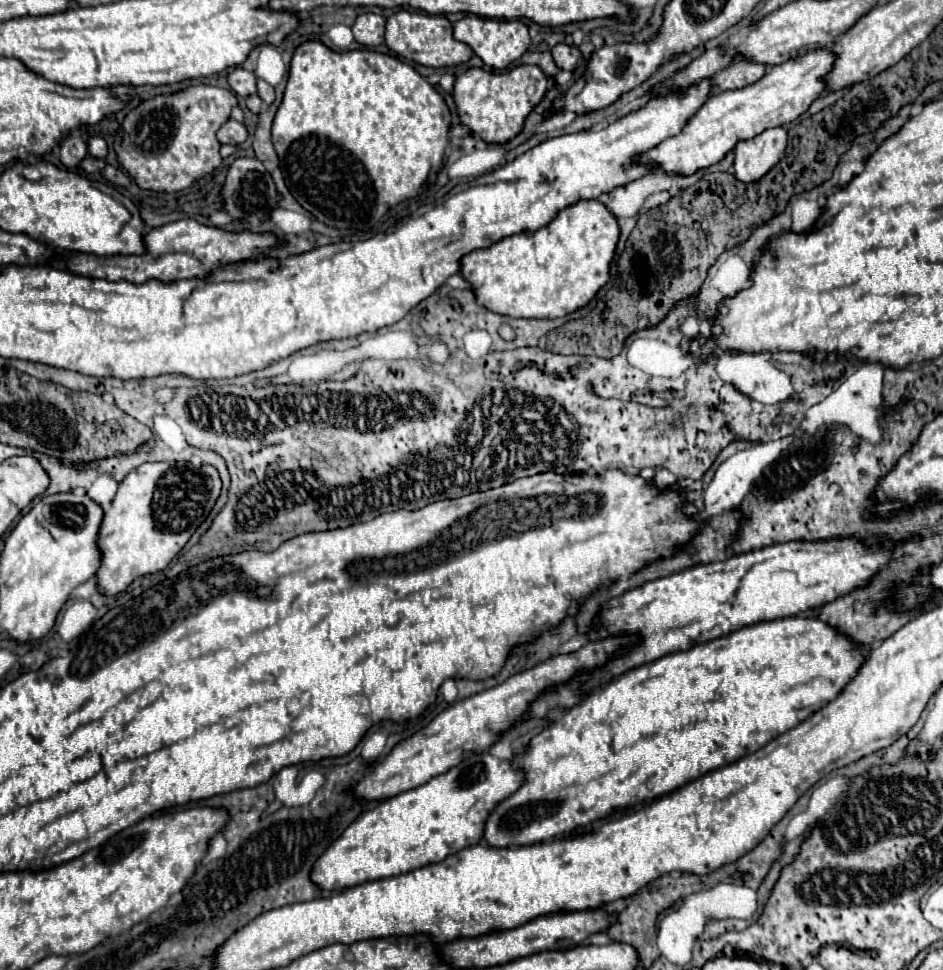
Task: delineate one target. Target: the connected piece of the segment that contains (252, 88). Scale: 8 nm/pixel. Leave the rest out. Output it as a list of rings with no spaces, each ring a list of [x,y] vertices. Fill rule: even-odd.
[[[240,66],[234,68],[228,74],[228,84],[242,98],[246,98],[250,94],[256,94],[256,74],[254,72],[248,72],[248,70],[240,68]]]

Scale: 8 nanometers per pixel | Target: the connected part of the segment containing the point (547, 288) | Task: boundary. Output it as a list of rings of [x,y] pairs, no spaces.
[[[580,200],[580,202],[574,202],[572,206],[566,206],[564,210],[560,210],[552,222],[548,222],[544,228],[536,230],[536,232],[522,232],[522,234],[516,234],[516,236],[510,236],[510,238],[504,238],[496,244],[492,244],[490,248],[484,248],[484,250],[474,250],[470,254],[466,254],[464,258],[460,258],[460,274],[462,278],[470,284],[474,296],[476,296],[476,302],[482,304],[484,308],[496,312],[496,314],[502,314],[502,316],[510,316],[510,318],[558,318],[558,316],[566,316],[582,306],[586,306],[594,296],[596,292],[608,282],[610,278],[610,262],[614,258],[614,250],[616,250],[616,242],[618,242],[618,236],[620,236],[620,230],[618,230],[618,222],[616,218],[612,216],[612,212],[598,200]]]

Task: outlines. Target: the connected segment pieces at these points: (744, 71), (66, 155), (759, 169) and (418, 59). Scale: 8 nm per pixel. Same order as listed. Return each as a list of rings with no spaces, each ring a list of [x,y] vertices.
[[[736,56],[728,68],[718,70],[712,76],[712,86],[718,90],[736,90],[750,86],[758,82],[766,72],[766,64],[758,64],[754,60],[746,60],[742,56]]]
[[[80,134],[78,136],[66,136],[60,142],[60,162],[66,168],[76,168],[86,154],[88,154],[88,148],[86,148],[86,142],[82,140]]]
[[[776,126],[760,132],[756,138],[740,140],[734,148],[734,172],[742,182],[760,180],[786,150],[786,130]]]
[[[400,10],[386,20],[386,46],[410,62],[432,68],[456,66],[460,62],[468,62],[472,56],[472,48],[468,44],[454,40],[452,24],[448,22],[446,16],[408,12],[408,10]]]

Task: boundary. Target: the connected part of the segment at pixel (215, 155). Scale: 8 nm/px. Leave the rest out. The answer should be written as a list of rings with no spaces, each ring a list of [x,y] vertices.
[[[208,84],[188,86],[174,94],[160,94],[150,100],[140,102],[132,108],[124,122],[120,124],[120,142],[116,140],[114,150],[118,162],[128,174],[136,180],[142,190],[156,190],[156,192],[178,192],[188,188],[196,178],[212,172],[220,166],[220,142],[216,140],[216,130],[230,118],[230,110],[236,106],[236,96],[226,88],[216,88]]]

